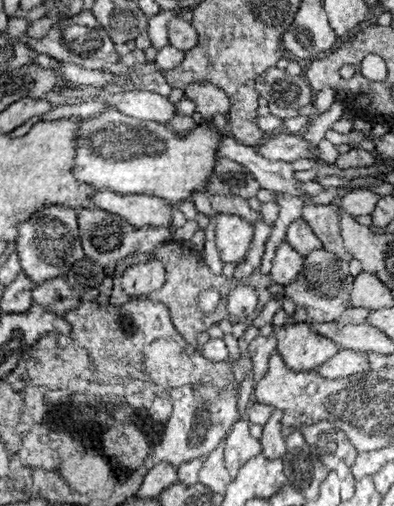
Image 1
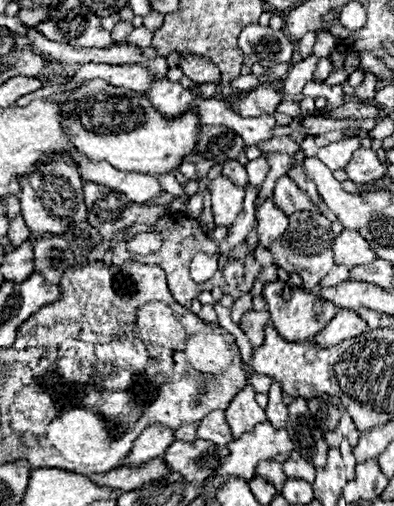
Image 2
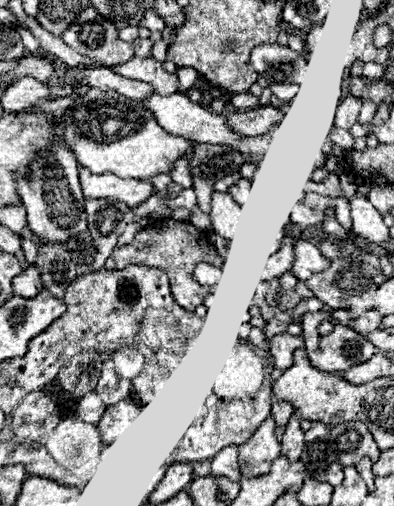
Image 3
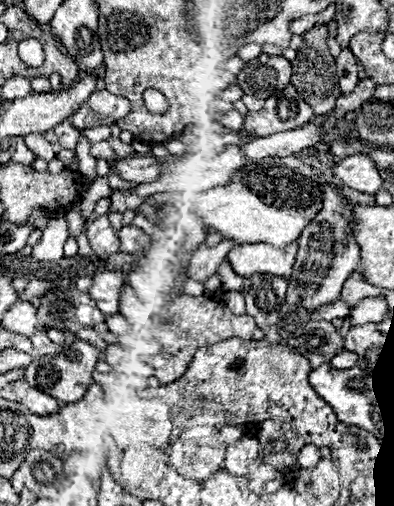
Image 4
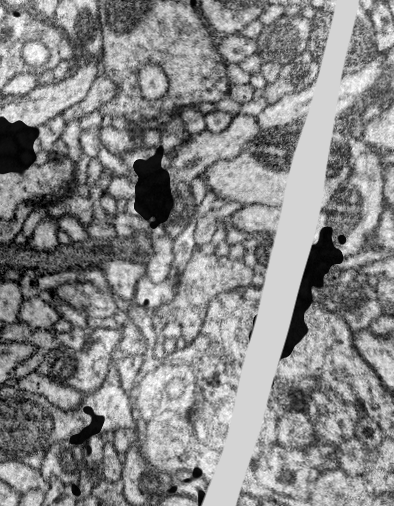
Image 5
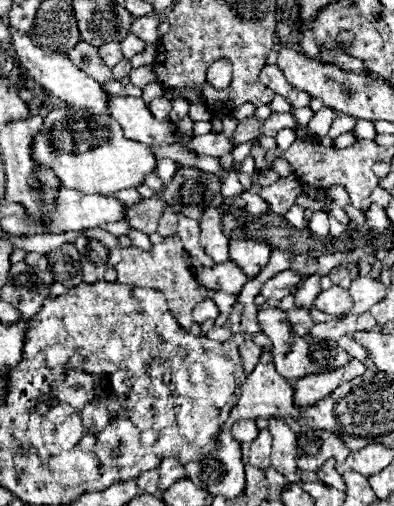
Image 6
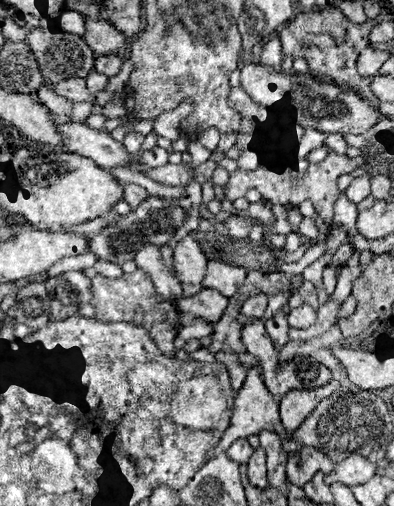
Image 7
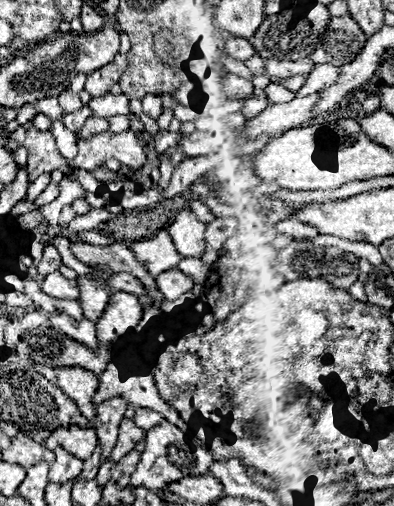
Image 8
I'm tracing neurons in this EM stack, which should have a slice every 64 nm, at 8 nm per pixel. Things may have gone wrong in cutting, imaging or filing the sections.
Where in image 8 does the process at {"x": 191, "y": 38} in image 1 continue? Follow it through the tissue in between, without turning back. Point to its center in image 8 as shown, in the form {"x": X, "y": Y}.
{"x": 238, "y": 49}

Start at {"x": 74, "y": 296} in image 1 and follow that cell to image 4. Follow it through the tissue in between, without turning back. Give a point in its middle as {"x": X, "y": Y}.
{"x": 319, "y": 341}

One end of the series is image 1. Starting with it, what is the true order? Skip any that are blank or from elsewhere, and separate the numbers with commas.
1, 2, 3, 4, 5, 6, 7, 8

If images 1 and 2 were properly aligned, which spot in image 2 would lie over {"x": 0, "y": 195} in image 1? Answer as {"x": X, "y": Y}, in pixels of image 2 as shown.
{"x": 7, "y": 160}

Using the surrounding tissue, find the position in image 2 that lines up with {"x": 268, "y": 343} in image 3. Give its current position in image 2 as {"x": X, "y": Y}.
{"x": 235, "y": 324}

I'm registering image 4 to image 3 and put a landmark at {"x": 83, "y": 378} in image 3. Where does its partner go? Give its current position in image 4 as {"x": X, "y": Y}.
{"x": 277, "y": 449}

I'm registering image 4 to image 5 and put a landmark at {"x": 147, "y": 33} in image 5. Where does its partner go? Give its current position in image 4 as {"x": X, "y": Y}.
{"x": 151, "y": 59}

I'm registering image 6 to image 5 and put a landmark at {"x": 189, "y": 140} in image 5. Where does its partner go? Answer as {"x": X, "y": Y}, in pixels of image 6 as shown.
{"x": 184, "y": 125}

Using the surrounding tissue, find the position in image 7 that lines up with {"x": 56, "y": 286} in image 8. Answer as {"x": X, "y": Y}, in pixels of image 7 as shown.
{"x": 300, "y": 318}

